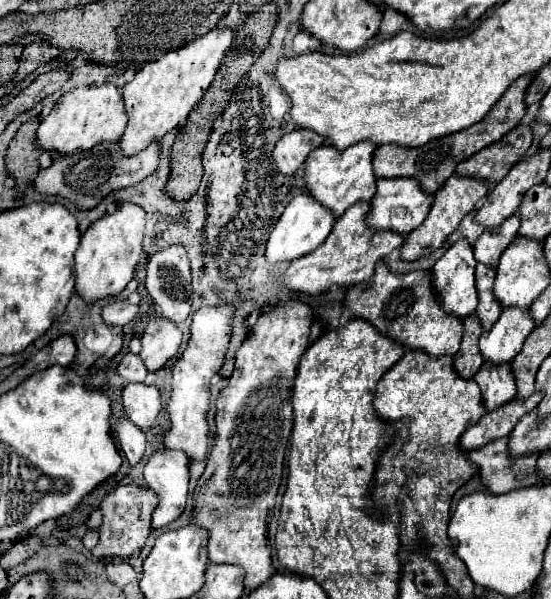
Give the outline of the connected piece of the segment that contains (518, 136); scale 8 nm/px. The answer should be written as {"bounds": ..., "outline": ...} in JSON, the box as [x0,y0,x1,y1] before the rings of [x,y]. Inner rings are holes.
{"bounds":[457,125,533,185],"outline":[[[517,125],[501,141],[495,141],[493,145],[481,149],[473,157],[457,165],[457,173],[487,179],[491,185],[495,185],[511,171],[511,167],[517,161],[521,161],[531,143],[533,143],[531,127]]]}

